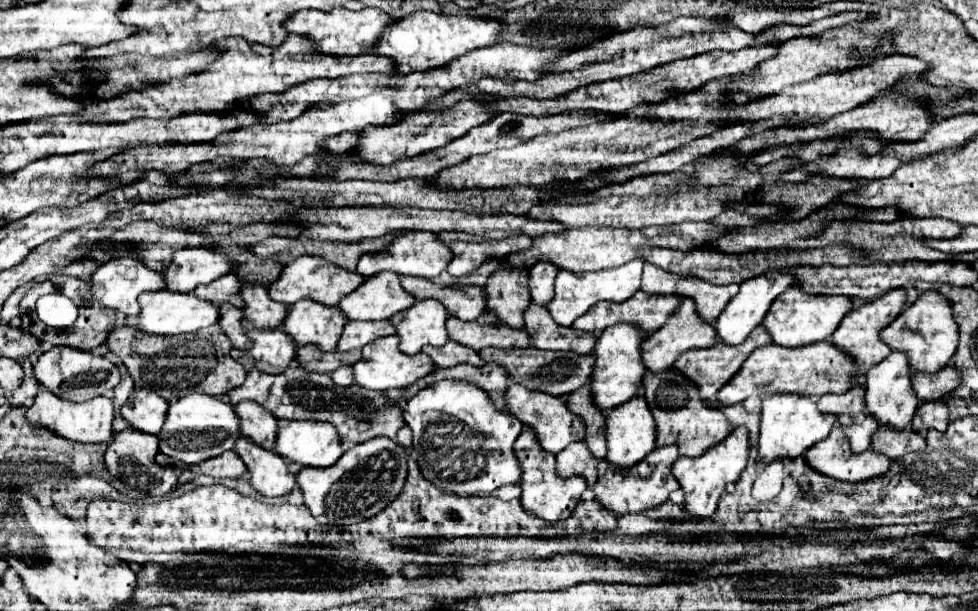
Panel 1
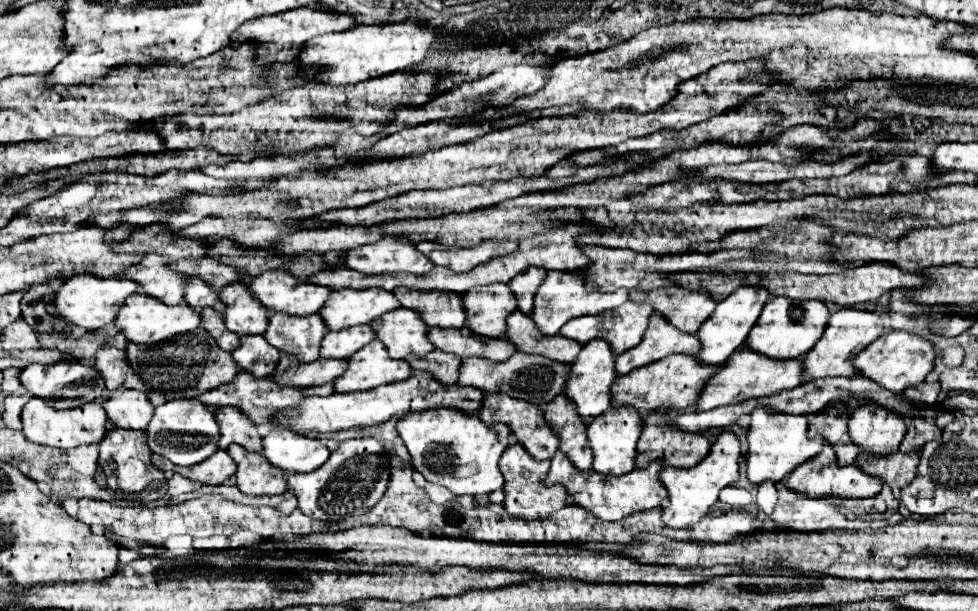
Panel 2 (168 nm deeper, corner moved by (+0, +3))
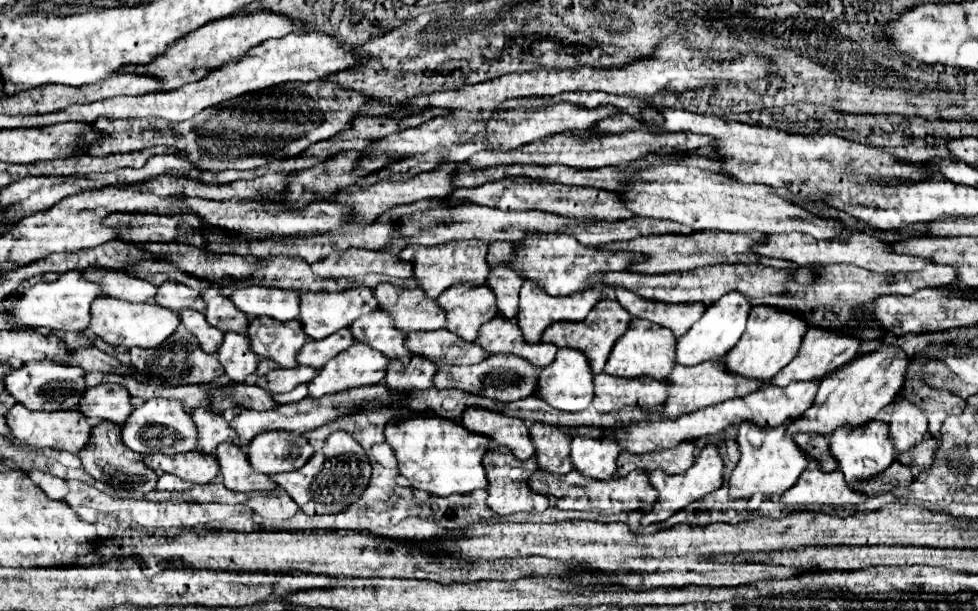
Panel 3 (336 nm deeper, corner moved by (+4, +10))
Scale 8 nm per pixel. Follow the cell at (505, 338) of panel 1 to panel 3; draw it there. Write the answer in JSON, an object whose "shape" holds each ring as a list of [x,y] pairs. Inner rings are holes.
{"shape":[[[440,329],[432,333],[408,333],[404,339],[404,347],[412,355],[420,355],[424,359],[440,365],[476,365],[486,359],[484,349],[478,343],[466,343],[454,333]]]}

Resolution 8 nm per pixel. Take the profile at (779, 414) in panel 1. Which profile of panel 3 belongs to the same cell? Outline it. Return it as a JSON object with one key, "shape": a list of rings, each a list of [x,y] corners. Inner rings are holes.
{"shape":[[[742,423],[738,439],[736,439],[738,447],[740,447],[740,461],[730,477],[730,499],[750,499],[756,493],[762,493],[764,497],[782,495],[792,485],[796,485],[800,473],[808,465],[808,457],[796,447],[794,439],[786,435],[786,425],[774,427],[774,429],[762,429],[764,443],[760,447],[752,447],[748,443],[746,435],[748,435],[750,427],[756,427],[756,425]]]}

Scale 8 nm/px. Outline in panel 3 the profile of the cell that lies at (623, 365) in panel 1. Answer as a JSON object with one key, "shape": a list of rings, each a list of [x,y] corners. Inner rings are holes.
{"shape":[[[558,349],[552,365],[540,369],[538,373],[536,395],[544,399],[548,405],[552,405],[554,409],[564,413],[578,413],[586,409],[594,397],[594,383],[592,383],[592,371],[584,353],[576,349]]]}

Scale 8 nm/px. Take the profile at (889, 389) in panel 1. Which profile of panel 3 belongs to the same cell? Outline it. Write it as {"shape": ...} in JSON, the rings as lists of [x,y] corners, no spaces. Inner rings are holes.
{"shape":[[[870,421],[868,425],[862,425],[852,431],[838,429],[836,433],[832,433],[828,437],[828,449],[830,449],[832,457],[836,457],[838,471],[844,473],[844,479],[848,483],[852,479],[856,479],[856,481],[872,479],[872,477],[880,475],[884,469],[888,469],[888,465],[892,465],[892,461],[894,461],[894,447],[892,447],[892,439],[888,435],[888,425],[884,425],[880,421]]]}

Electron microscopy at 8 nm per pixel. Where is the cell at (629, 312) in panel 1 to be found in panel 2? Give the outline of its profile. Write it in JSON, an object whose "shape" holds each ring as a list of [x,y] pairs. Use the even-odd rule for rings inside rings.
{"shape":[[[628,302],[628,304],[622,304],[620,308],[614,308],[612,312],[602,312],[600,316],[580,316],[576,320],[570,320],[568,324],[564,324],[564,328],[560,328],[560,334],[566,336],[566,338],[572,338],[572,340],[578,340],[582,344],[586,344],[592,338],[606,340],[612,346],[614,354],[620,354],[628,348],[634,348],[642,340],[652,312],[654,312],[652,304]]]}

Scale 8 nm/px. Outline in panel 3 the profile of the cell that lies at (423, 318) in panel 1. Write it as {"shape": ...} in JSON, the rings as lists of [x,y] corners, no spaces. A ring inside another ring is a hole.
{"shape":[[[372,311],[352,323],[350,333],[354,341],[368,343],[372,349],[384,353],[388,359],[400,359],[402,363],[410,361],[410,353],[404,347],[404,333],[400,333],[388,313]]]}

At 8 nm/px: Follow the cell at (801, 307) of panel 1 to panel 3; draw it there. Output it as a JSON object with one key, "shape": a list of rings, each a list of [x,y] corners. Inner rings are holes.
{"shape":[[[754,307],[748,317],[748,329],[744,331],[744,337],[740,337],[740,341],[732,347],[732,351],[728,351],[728,357],[724,357],[724,367],[732,375],[768,383],[796,357],[806,331],[808,321],[802,315],[778,311],[772,307]]]}

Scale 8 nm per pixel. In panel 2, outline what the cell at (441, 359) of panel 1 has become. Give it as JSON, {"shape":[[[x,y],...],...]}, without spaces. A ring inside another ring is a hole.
{"shape":[[[432,350],[424,358],[408,356],[406,362],[410,362],[414,370],[432,372],[432,376],[438,378],[440,382],[456,382],[462,364],[462,360],[456,360],[456,356],[452,356],[452,352],[440,352],[440,350]]]}

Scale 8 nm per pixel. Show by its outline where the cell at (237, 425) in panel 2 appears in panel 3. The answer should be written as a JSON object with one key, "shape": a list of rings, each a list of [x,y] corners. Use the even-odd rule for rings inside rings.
{"shape":[[[192,409],[192,421],[196,425],[196,431],[200,433],[196,451],[214,455],[216,447],[220,443],[234,443],[236,431],[222,419],[222,415],[210,411],[210,409]]]}

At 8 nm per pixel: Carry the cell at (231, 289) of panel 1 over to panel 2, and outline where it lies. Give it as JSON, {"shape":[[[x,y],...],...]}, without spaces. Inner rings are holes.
{"shape":[[[192,276],[188,280],[188,288],[186,288],[186,294],[184,294],[184,300],[188,306],[196,308],[196,310],[202,310],[206,306],[218,310],[218,312],[224,312],[224,304],[218,296],[218,292],[204,280],[200,280],[198,276]]]}

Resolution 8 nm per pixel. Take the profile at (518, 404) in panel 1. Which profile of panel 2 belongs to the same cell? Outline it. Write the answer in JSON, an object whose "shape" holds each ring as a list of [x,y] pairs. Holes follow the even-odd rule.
{"shape":[[[486,394],[484,396],[484,406],[480,410],[480,418],[486,424],[492,422],[504,422],[512,428],[514,436],[518,438],[518,442],[528,450],[528,454],[532,454],[536,460],[550,460],[554,456],[554,452],[560,446],[560,440],[556,440],[556,434],[552,432],[552,426],[544,420],[544,414],[538,410],[536,404],[526,402],[526,400],[512,400],[512,396],[504,396],[504,394]]]}

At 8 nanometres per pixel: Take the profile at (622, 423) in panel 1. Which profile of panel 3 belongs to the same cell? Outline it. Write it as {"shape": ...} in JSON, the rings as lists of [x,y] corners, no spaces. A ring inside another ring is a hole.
{"shape":[[[574,437],[570,445],[570,461],[584,477],[604,481],[616,473],[616,459],[620,455],[618,441],[612,437],[586,439]]]}

